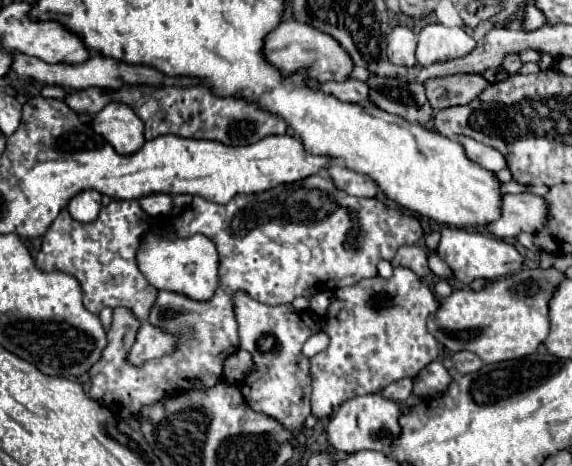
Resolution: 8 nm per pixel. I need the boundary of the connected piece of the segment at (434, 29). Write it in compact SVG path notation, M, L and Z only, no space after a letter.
M426 24L418 34L416 60L420 66L430 66L434 62L466 56L474 46L474 38L458 26L450 28L444 24Z

